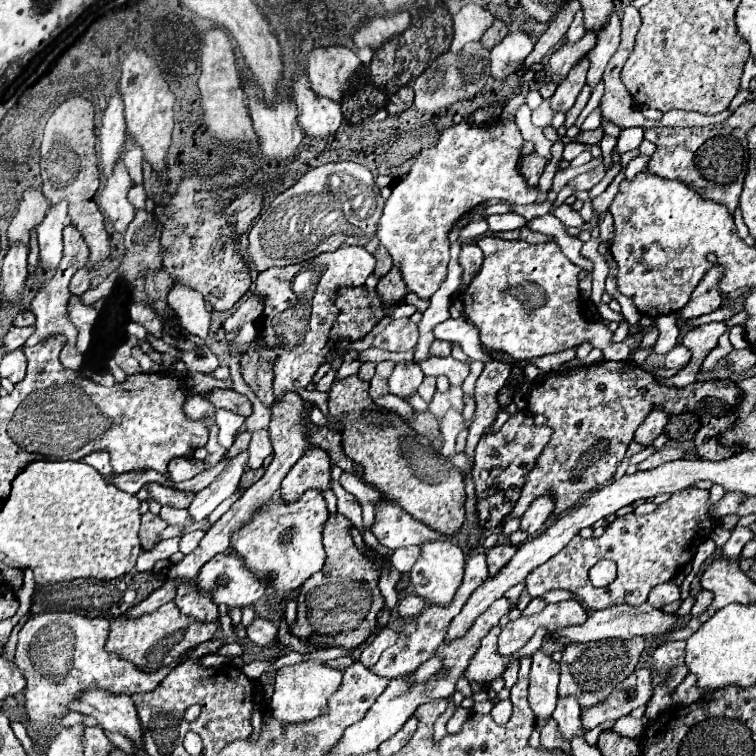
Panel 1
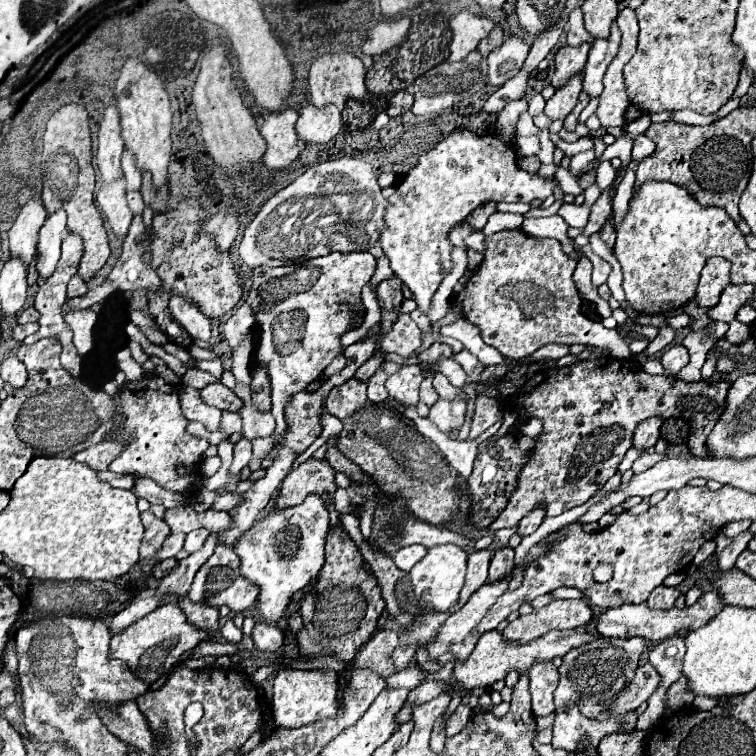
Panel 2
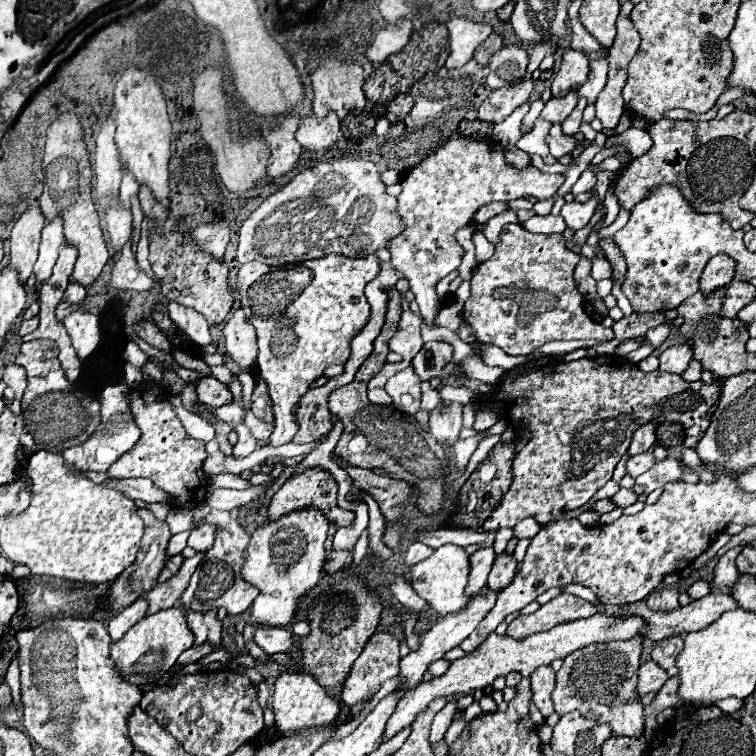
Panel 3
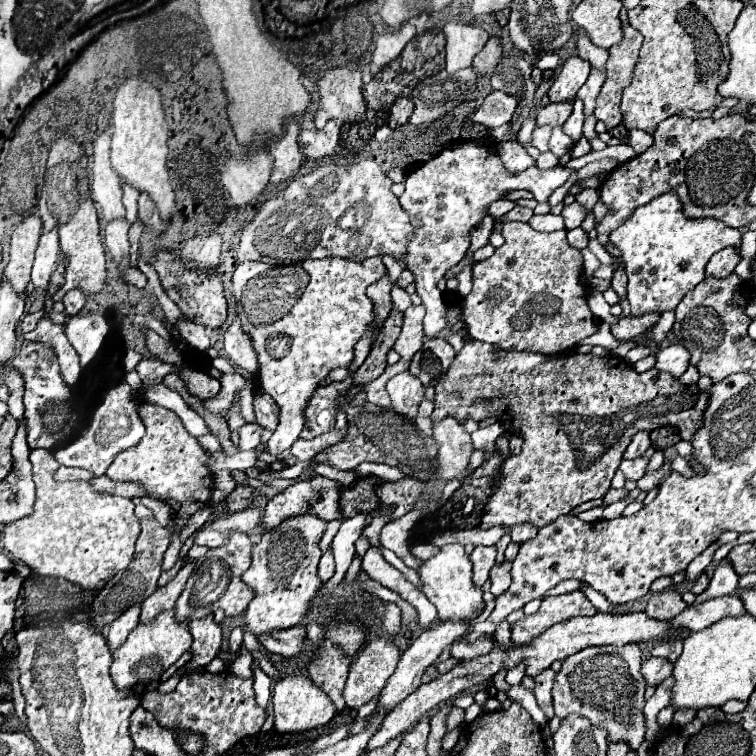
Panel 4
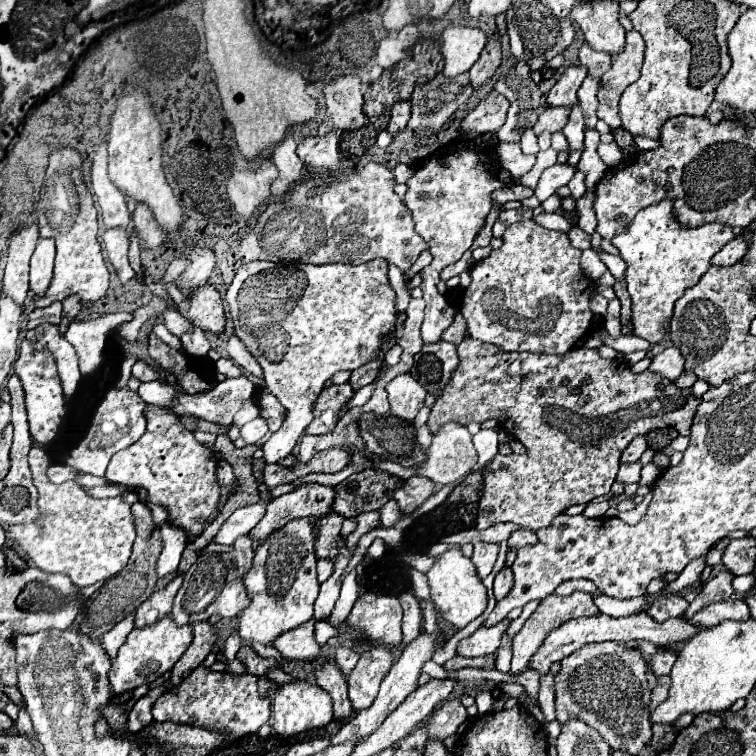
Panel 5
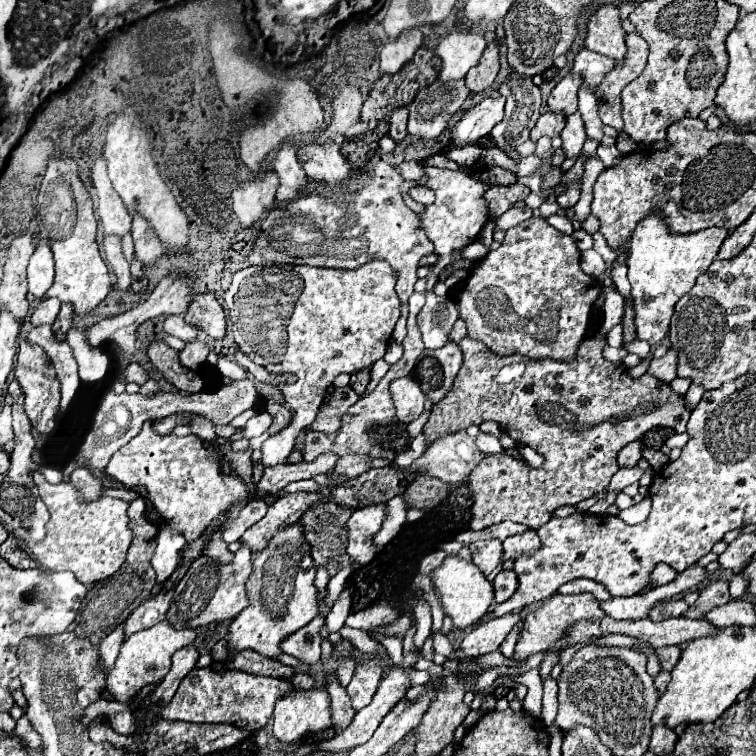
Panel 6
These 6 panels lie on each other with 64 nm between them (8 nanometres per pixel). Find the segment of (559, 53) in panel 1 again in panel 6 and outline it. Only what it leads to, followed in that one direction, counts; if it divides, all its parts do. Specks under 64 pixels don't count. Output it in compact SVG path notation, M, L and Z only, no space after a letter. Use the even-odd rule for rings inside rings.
M568 74L548 96L548 108L554 112L562 112L564 116L570 116L576 112L576 92L582 84L582 78L578 74Z

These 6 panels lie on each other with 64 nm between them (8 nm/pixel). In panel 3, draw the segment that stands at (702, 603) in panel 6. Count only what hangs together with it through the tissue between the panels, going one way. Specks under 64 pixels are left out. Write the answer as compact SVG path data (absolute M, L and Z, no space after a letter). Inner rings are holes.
M742 546L734 548L734 550L728 550L716 564L716 570L714 570L714 582L712 582L712 590L730 590L736 586L738 582L738 570L736 570L736 556L738 552L742 550Z

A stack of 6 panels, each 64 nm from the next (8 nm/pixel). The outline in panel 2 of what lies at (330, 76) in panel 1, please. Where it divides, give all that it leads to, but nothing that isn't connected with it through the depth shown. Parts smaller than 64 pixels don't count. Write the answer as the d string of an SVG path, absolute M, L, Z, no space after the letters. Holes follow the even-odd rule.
M324 54L316 58L308 76L312 104L318 110L328 104L340 108L346 100L366 96L364 74L362 60L352 54Z

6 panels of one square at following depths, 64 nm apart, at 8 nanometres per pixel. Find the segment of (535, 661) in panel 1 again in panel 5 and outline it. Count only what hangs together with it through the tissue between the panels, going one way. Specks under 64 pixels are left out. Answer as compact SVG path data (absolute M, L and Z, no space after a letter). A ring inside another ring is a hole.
M548 672L540 678L540 694L538 694L538 706L544 714L544 724L552 722L556 716L556 690L554 690L554 676Z

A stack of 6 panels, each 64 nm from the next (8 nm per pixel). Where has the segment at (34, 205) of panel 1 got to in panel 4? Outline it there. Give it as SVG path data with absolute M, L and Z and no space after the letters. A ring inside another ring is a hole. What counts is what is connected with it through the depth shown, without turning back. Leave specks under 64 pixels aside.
M28 216L14 230L10 240L10 260L8 266L4 268L4 280L8 280L12 290L20 296L26 294L26 286L30 282L30 268L40 234L42 234L42 220L38 216Z

